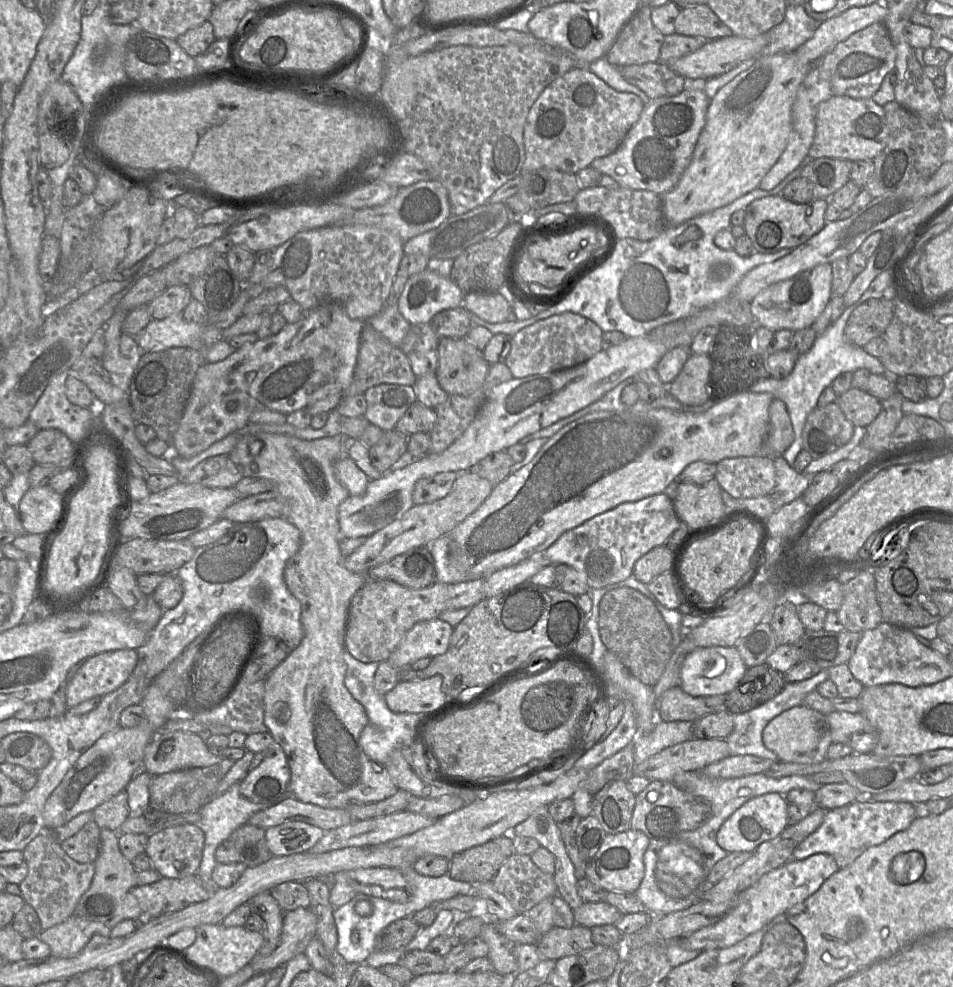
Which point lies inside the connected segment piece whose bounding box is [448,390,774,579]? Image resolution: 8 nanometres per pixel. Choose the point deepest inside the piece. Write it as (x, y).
(603, 459)

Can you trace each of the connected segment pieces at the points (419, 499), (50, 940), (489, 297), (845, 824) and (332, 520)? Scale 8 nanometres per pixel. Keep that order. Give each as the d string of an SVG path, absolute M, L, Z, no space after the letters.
M444 471L420 479L414 486L414 504L430 503L450 493L460 472Z
M72 915L64 922L41 932L38 937L51 949L55 958L76 956L95 936L110 937L111 928L100 922L80 919Z
M498 292L465 293L463 308L472 316L497 324L507 321L511 306Z
M860 797L848 805L828 810L819 828L796 847L792 859L803 860L824 853L835 859L839 869L847 868L868 848L906 830L921 812L919 806L909 802L876 802Z
M265 432L248 433L243 435L234 449L229 453L232 462L239 467L243 477L263 478L273 484L272 490L276 491L283 505L283 518L294 524L301 532L301 546L299 550L288 560L284 569L284 580L289 591L298 599L301 604L301 624L304 635L301 642L289 653L274 670L265 678L264 694L264 723L274 741L284 750L291 771L289 791L293 797L304 802L314 804L323 808L345 809L350 804L368 804L382 801L392 796L398 789L393 783L385 764L381 764L369 758L363 751L359 737L363 728L368 724L368 718L363 706L353 698L344 685L347 666L343 660L344 638L348 617L348 608L353 595L362 587L365 582L365 575L350 572L344 565L345 556L340 550L342 540L339 522L338 508L349 496L348 490L339 482L334 473L334 463L347 456L348 439L343 435L321 438L316 440L303 440L289 435L270 434Z

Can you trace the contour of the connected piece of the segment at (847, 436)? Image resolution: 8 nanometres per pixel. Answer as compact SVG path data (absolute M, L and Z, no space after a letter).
M832 402L823 407L816 407L807 417L803 432L802 432L802 441L803 449L809 452L812 456L812 459L821 458L827 454L830 454L840 447L844 446L850 441L854 433L854 424L847 419L841 410L838 403Z

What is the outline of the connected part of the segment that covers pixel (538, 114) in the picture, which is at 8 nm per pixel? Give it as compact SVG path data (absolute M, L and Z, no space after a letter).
M576 67L549 84L532 105L524 126L525 162L522 173L543 168L577 174L592 162L614 153L627 133L638 122L644 104L635 94L619 92L607 85L587 67Z

